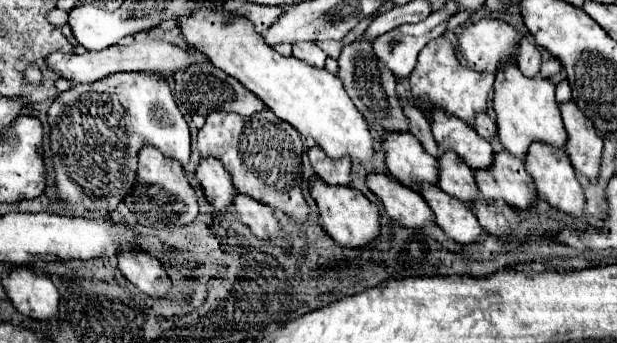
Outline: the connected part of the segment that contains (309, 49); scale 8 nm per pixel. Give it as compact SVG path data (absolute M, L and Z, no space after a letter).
M311 41L293 43L293 55L295 55L297 59L313 65L313 67L319 67L319 69L323 69L325 59L327 59L327 55L323 53L323 49L319 49L319 47L317 47L315 43L311 43Z

